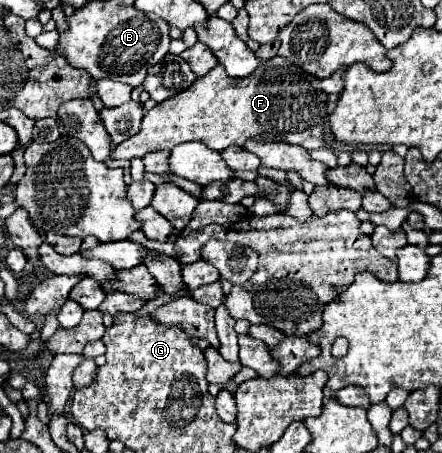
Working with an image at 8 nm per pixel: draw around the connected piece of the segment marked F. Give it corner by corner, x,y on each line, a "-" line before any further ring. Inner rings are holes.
275,56
271,60
261,62
261,66
247,78
235,80
223,72
223,66
217,64
207,76
201,76
187,92
181,92
179,96
173,96
171,100
165,100
163,104
157,104
151,108
145,118
141,130
131,136
129,140
121,142
111,150
111,158
123,158
123,160
133,160
133,158
143,158
149,152
157,150
173,150
173,146
189,140
199,140
205,142
209,148
223,152
229,146
239,146
245,148
247,140
257,140
257,142
281,142
285,140
287,144
299,144
307,150
311,148
325,148
323,132
327,128
327,94
319,92
319,80
315,76
307,76
301,68
283,62
281,56

